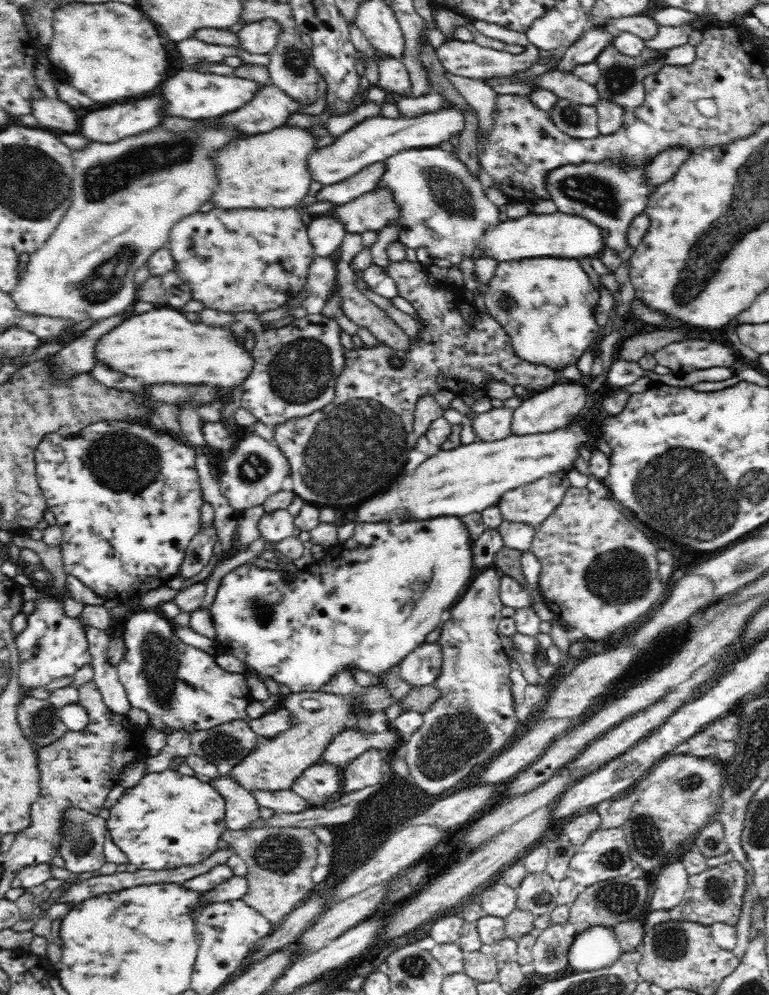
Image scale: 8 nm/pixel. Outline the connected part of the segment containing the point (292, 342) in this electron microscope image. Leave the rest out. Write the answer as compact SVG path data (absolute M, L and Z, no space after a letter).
M204 308L199 314L201 320L210 325L230 327L242 344L246 340L246 332L253 332L253 370L239 386L239 398L241 406L262 424L276 428L294 418L304 418L322 410L334 400L336 384L346 360L346 349L340 343L343 330L336 319L318 313L269 324L261 318L261 313L252 311L221 312Z

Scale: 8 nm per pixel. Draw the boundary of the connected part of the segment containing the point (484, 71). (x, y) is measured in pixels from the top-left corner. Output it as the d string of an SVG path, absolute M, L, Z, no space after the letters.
M460 40L445 41L442 46L434 50L443 68L458 76L466 78L487 79L496 75L508 76L519 70L527 69L531 64L541 61L538 49L531 43L526 50L519 54L511 54L494 48L482 48L474 42L460 42Z

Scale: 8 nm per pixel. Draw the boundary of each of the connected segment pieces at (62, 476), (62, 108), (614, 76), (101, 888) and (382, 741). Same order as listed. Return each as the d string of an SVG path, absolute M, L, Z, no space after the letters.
M104 421L91 424L83 428L80 434L70 441L59 434L45 435L35 450L35 471L48 509L54 513L56 524L63 530L60 550L65 572L75 576L84 585L91 588L97 596L101 596L106 601L122 602L125 599L140 598L149 590L165 586L174 578L175 572L182 564L188 543L202 530L200 509L205 500L199 483L198 471L195 469L195 458L194 449L172 438L169 434L165 434L164 431L157 431L155 427L148 425L131 425L124 421Z
M40 98L33 102L32 115L40 128L62 130L64 133L78 132L80 118L74 113L74 108L60 99Z
M688 43L664 49L645 47L634 56L624 54L613 44L608 44L595 56L601 76L594 86L597 88L599 99L612 101L626 110L639 107L645 101L644 80L647 76L660 72L664 66L690 65L695 58L696 48Z
M230 847L220 849L219 852L212 854L206 861L203 861L201 864L192 866L192 867L181 867L174 870L137 870L135 872L116 872L110 875L99 875L95 877L90 877L89 879L83 880L82 882L77 882L71 885L69 888L66 888L62 891L57 902L60 903L72 903L78 904L83 900L92 898L94 896L100 896L101 894L110 894L110 892L118 892L126 888L132 888L134 886L144 886L146 884L179 884L183 883L185 880L194 878L195 876L204 874L210 869L214 868L216 864L224 864L227 862L228 858L234 854L233 849Z
M392 727L384 732L361 732L357 728L338 734L318 761L336 763L344 768L348 762L369 751L392 752L392 747L402 737Z

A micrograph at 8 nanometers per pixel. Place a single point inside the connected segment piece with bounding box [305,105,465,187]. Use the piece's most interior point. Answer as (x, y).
(374, 139)

